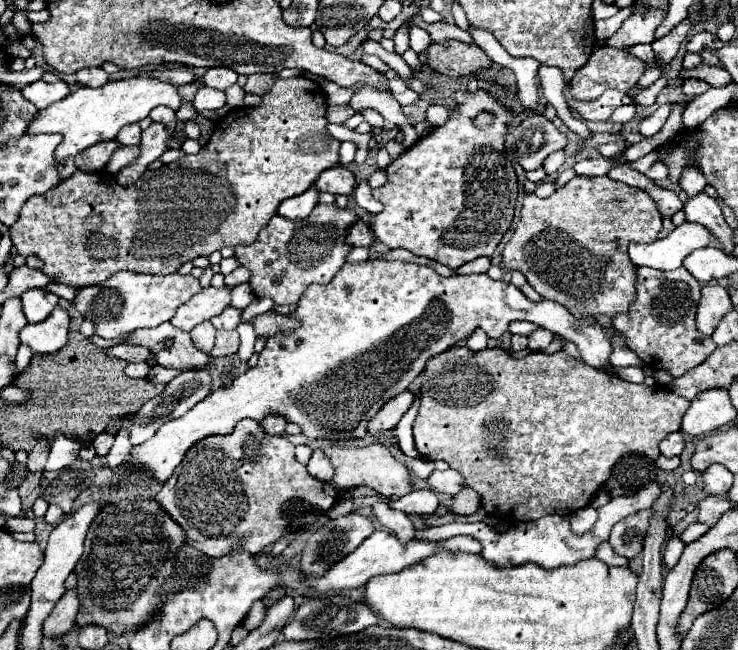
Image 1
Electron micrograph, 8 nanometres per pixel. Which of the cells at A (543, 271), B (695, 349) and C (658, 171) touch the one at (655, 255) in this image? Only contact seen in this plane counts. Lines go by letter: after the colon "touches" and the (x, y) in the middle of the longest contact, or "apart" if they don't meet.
A: touches (637, 242)
B: touches (659, 269)
C: apart

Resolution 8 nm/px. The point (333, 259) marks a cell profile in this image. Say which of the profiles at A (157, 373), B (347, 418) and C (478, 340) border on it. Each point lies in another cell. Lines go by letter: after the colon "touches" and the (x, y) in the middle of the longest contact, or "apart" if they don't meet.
A: apart
B: touches (321, 284)
C: apart

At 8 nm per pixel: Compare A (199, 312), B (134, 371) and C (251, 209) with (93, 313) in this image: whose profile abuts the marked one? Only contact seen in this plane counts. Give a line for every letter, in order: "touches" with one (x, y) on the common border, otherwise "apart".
A: touches (184, 303)
B: apart
C: touches (128, 271)

